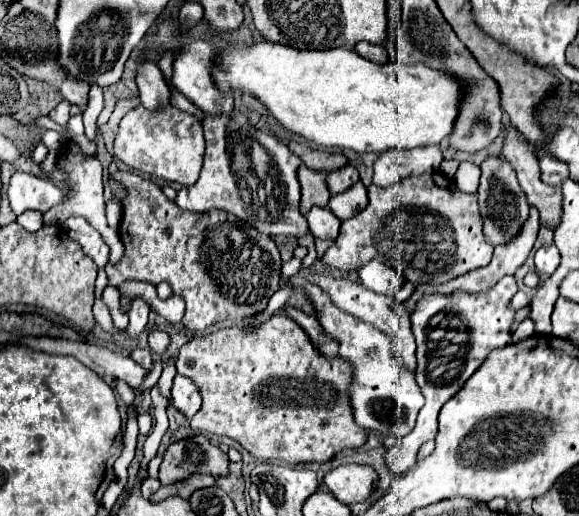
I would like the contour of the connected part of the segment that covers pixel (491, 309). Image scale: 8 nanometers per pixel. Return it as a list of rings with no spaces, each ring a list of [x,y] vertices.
[[[512,275],[502,277],[490,291],[468,293],[454,291],[450,295],[424,295],[416,301],[416,307],[410,315],[412,333],[416,339],[416,383],[420,385],[426,405],[420,409],[416,427],[400,439],[400,443],[386,451],[384,459],[392,473],[392,479],[400,479],[416,463],[416,453],[424,441],[436,437],[438,431],[438,413],[442,405],[454,397],[468,377],[484,363],[492,349],[508,345],[510,327],[514,323],[516,309],[510,307],[510,299],[516,295],[516,279]]]

